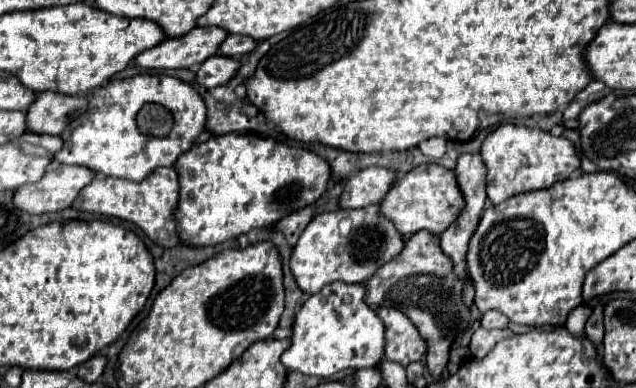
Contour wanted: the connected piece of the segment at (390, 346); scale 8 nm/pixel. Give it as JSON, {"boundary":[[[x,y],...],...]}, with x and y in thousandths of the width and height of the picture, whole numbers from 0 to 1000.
{"boundary":[[[590,791],[593,817],[605,838],[605,930],[621,930],[640,946],[649,930],[665,930],[671,879],[659,863],[656,843],[618,791]]]}

